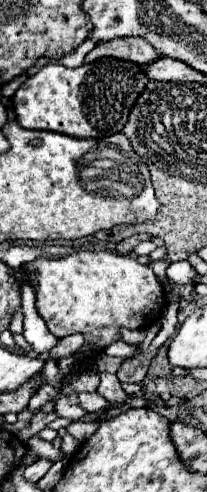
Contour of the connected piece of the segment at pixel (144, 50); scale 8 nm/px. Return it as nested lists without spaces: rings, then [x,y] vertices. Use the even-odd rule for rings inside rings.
[[[118,38],[104,44],[96,44],[88,54],[84,62],[94,62],[98,58],[118,58],[128,60],[134,64],[150,64],[152,60],[158,60],[160,54],[154,52],[154,48],[142,40],[142,38]]]

